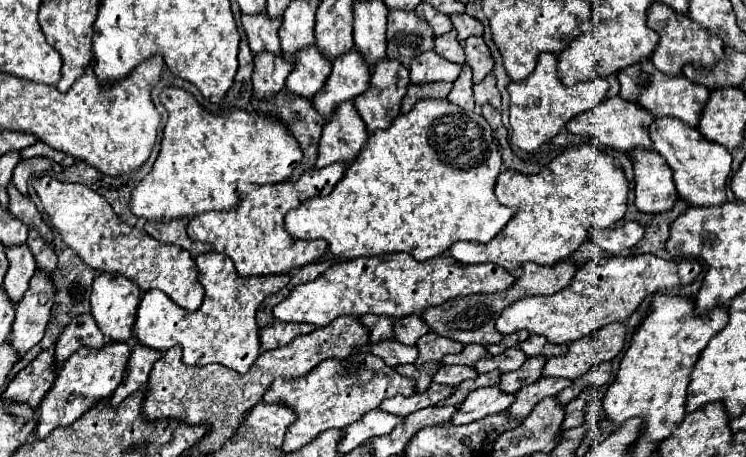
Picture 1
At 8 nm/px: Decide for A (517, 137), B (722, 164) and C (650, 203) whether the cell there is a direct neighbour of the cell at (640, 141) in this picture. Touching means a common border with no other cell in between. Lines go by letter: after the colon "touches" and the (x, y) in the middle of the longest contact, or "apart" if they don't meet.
A: touches (583, 112)
B: touches (649, 134)
C: touches (640, 148)

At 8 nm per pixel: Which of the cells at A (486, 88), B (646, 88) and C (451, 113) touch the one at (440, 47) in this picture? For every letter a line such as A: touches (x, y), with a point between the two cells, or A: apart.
A: apart
B: apart
C: apart

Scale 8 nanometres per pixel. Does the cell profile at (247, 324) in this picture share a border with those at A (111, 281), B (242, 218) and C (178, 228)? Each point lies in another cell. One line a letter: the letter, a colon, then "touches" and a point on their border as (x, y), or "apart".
A: touches (135, 317)
B: touches (245, 276)
C: touches (202, 253)

